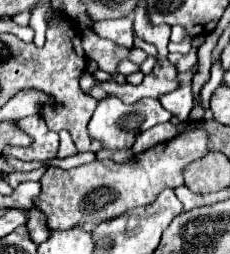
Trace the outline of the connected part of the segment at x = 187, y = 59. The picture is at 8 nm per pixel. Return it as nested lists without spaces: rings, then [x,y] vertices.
[[[191,50],[189,54],[180,53],[170,53],[168,55],[168,60],[172,63],[175,68],[177,68],[177,72],[181,74],[179,78],[183,78],[183,82],[181,84],[189,84],[189,70],[191,70],[191,66],[197,62],[197,50]]]

